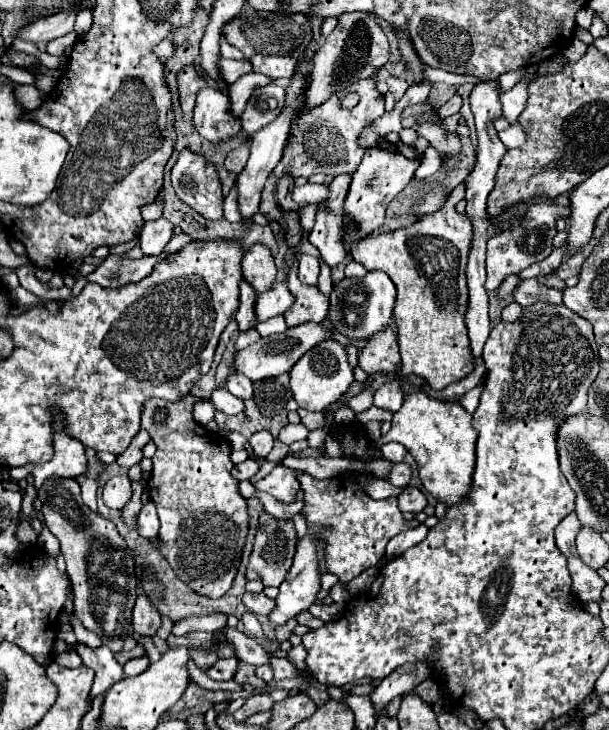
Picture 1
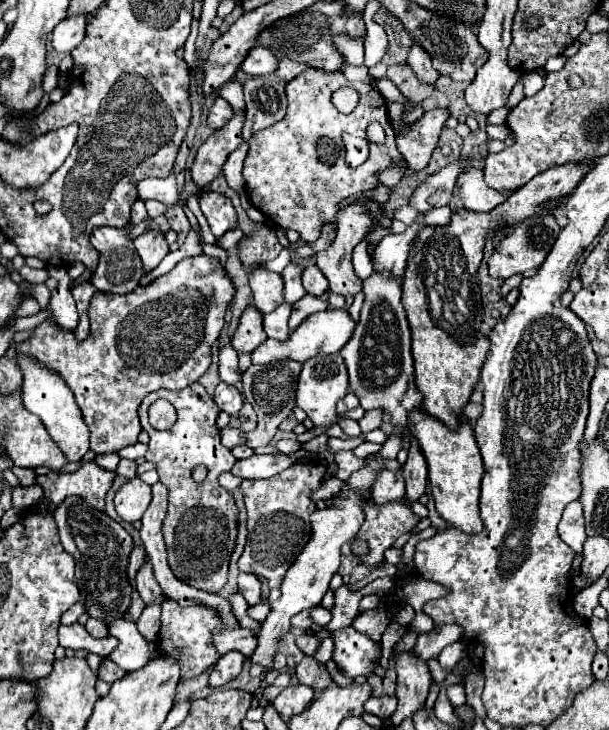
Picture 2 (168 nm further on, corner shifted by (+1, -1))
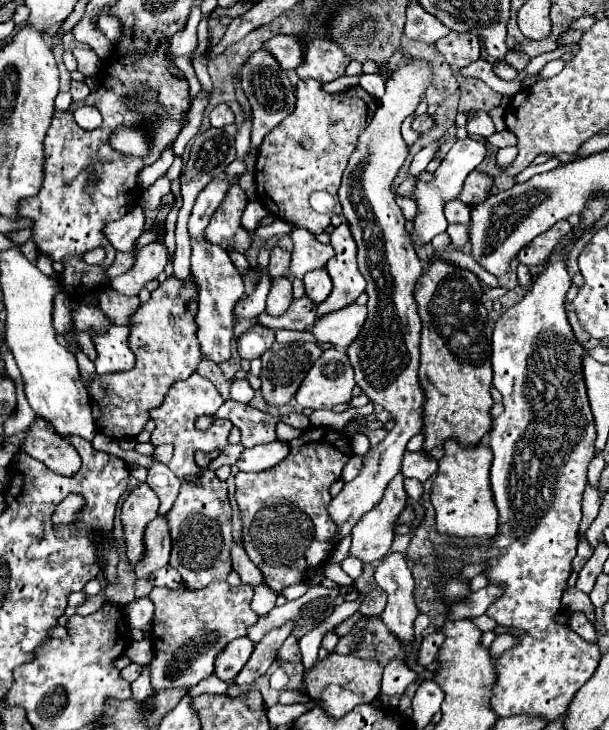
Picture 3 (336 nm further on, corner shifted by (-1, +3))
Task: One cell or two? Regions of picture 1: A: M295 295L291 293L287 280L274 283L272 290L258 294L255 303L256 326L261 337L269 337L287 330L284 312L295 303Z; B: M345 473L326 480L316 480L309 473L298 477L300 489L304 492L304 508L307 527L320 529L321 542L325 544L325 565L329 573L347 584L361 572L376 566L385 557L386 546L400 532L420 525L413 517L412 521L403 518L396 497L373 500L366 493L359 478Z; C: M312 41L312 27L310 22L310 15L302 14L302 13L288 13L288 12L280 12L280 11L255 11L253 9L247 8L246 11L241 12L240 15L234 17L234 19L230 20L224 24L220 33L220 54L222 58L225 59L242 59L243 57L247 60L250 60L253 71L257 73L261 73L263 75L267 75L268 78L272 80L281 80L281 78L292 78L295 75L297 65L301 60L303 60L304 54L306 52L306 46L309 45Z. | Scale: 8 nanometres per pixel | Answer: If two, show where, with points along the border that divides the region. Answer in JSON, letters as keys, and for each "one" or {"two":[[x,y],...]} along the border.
{"A":{"two":[[283,315],[273,315],[256,323]]},"B":"one","C":{"two":[[223,29],[226,40],[234,45],[244,56]]}}

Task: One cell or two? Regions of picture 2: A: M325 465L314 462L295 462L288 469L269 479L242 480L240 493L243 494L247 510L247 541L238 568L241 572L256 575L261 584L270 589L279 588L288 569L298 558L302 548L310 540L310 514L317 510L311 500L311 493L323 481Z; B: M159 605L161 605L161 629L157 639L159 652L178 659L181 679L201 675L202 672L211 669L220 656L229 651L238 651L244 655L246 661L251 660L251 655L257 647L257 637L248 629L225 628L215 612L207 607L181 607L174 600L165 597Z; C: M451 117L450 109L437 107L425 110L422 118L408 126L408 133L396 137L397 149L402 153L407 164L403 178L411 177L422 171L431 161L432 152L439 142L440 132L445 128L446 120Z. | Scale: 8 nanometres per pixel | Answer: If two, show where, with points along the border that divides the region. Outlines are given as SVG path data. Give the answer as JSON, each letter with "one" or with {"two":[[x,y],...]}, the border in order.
{"A":"one","B":{"two":[[225,628],[215,629],[211,633],[210,639],[211,645],[221,655]]},"C":"one"}

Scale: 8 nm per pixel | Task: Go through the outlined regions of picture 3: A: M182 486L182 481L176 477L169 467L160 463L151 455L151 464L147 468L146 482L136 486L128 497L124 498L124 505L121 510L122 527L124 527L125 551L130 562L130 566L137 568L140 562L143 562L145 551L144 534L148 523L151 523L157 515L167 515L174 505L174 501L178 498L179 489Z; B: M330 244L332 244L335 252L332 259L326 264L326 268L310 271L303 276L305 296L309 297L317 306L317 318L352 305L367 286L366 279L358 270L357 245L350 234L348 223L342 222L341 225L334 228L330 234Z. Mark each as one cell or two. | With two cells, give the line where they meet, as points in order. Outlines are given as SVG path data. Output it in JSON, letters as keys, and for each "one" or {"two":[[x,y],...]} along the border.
{"A":{"two":[[146,482],[158,498],[159,505],[157,511],[159,513]]},"B":{"two":[[325,268],[331,279],[332,287],[325,299],[316,305]]}}

